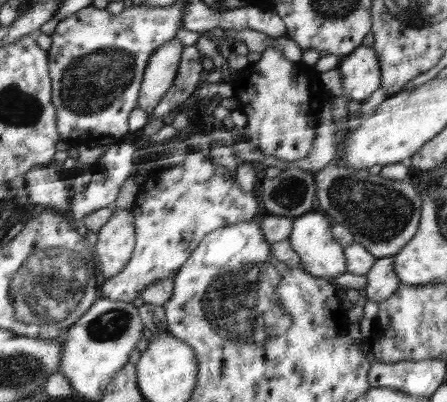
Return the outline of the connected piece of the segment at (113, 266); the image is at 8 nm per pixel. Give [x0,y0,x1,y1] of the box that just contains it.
[93,206,135,279]

